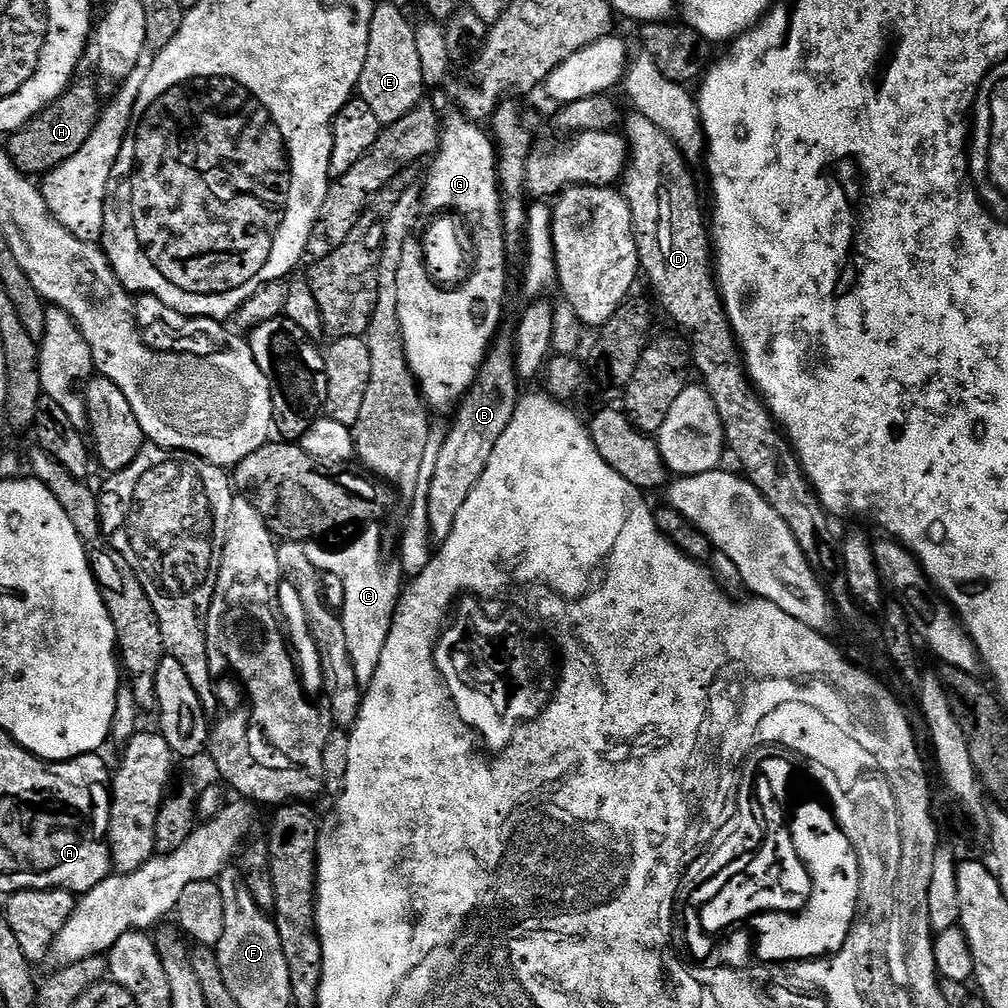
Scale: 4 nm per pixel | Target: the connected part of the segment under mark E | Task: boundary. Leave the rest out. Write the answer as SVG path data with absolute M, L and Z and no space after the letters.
M389 2L377 3L370 22L370 46L366 50L366 66L360 75L359 99L374 110L378 122L387 126L398 122L398 118L417 111L420 99L426 93L422 78L422 62L418 62L416 29L408 21L405 9Z

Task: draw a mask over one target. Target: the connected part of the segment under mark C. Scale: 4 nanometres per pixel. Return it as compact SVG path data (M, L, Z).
M376 522L369 523L359 532L360 536L338 550L324 548L323 543L308 542L303 545L308 560L320 574L326 573L336 576L344 583L344 612L342 619L346 632L346 644L349 646L350 662L353 663L355 677L361 686L366 686L374 678L375 672L378 671L378 662L382 662L382 646L386 646L386 638L390 634L392 619L396 613L396 604L400 601L402 591L402 573L399 567L387 568L383 564L384 556L380 553L380 527Z

